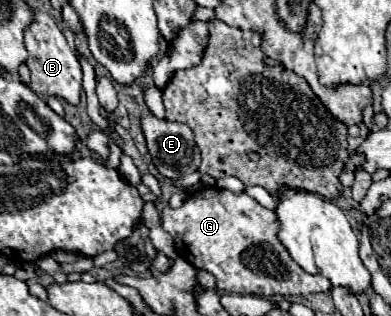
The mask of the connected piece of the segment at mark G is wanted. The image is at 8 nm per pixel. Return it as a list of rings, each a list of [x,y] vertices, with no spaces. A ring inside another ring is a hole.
[[[201,186],[195,194],[187,196],[179,208],[171,208],[169,204],[161,212],[163,230],[169,232],[175,240],[177,254],[191,262],[197,270],[205,270],[215,276],[217,288],[229,294],[255,294],[255,296],[311,296],[317,292],[329,292],[331,282],[323,274],[307,274],[287,252],[287,248],[279,242],[275,234],[275,212],[263,208],[245,192],[221,190],[215,186]]]

